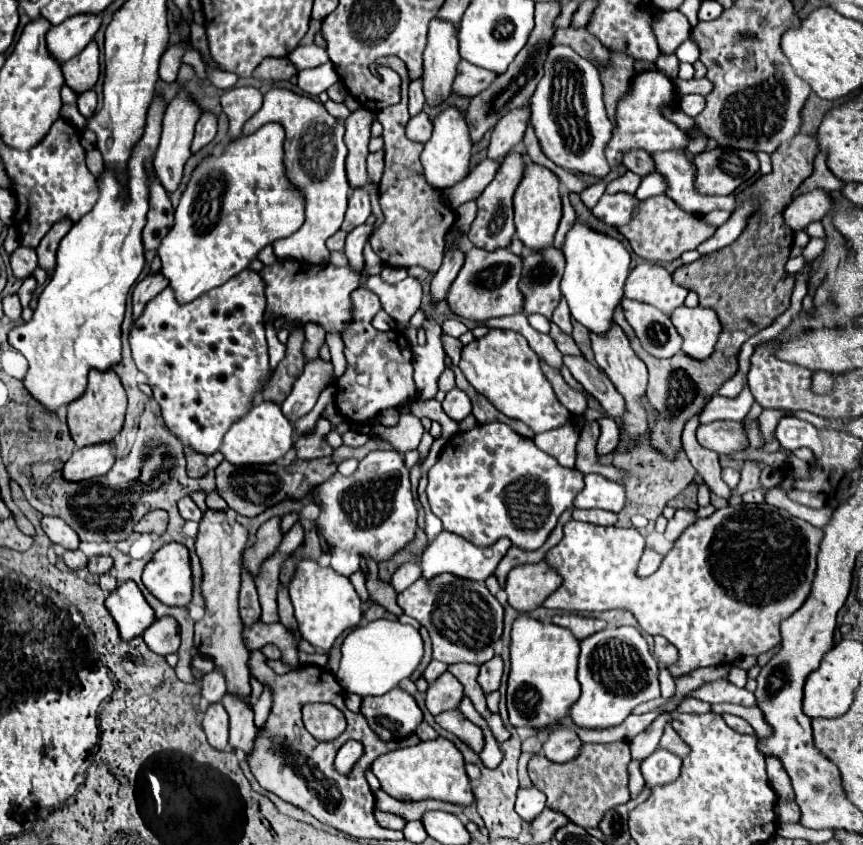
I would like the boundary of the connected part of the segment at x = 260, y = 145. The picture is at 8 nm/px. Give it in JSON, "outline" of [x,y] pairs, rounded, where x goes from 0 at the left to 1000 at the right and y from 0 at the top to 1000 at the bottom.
{"outline":[[[308,147],[290,161],[267,168],[257,185],[241,185],[225,201],[204,246],[204,263],[183,293],[188,327],[195,331],[195,338],[202,343],[209,360],[222,357],[236,346],[257,338],[269,327],[285,320],[306,291],[341,277],[350,265],[352,234],[329,206],[329,151],[324,147]]]}

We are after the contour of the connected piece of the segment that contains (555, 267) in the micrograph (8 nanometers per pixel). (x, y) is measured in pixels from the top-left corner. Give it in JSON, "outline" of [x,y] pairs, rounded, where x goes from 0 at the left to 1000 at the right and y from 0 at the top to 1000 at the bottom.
{"outline":[[[630,293],[630,298],[612,298],[605,305],[603,346],[607,350],[607,372],[640,374],[649,357],[649,331],[654,324],[654,301],[649,296]]]}

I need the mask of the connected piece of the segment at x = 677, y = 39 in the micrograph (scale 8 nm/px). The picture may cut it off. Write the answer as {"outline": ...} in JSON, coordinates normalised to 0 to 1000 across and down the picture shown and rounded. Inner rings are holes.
{"outline":[[[776,12],[756,21],[756,36],[760,38],[760,50],[765,52],[767,64],[779,64],[786,52],[800,43],[800,33],[802,31],[797,21],[786,12]]]}

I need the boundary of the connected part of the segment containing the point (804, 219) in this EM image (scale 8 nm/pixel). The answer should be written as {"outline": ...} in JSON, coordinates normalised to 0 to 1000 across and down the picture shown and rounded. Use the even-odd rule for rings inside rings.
{"outline":[[[941,225],[932,232],[925,232],[911,249],[908,249],[908,265],[925,275],[934,270],[939,263],[950,260],[959,249],[964,249],[964,237],[955,225]]]}

